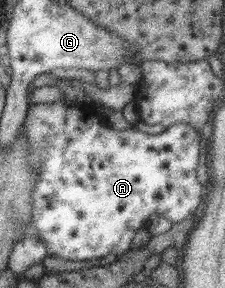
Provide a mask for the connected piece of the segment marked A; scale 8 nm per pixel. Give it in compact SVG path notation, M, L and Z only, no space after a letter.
M60 100L51 103L30 104L29 108L27 108L23 126L26 128L30 148L37 153L36 158L39 159L39 170L37 170L39 180L31 188L31 223L39 232L40 241L46 246L49 254L53 256L73 261L91 261L91 258L100 259L102 256L107 256L107 254L120 256L133 247L131 238L139 228L146 226L149 215L153 212L165 217L171 223L175 223L190 216L189 214L192 214L195 208L199 206L199 192L201 192L202 186L197 182L197 163L200 160L201 150L200 136L193 128L187 127L186 124L176 124L176 126L171 126L160 134L143 134L137 128L129 128L118 132L107 126L103 117L92 107L79 109L77 106L67 106L63 100Z

